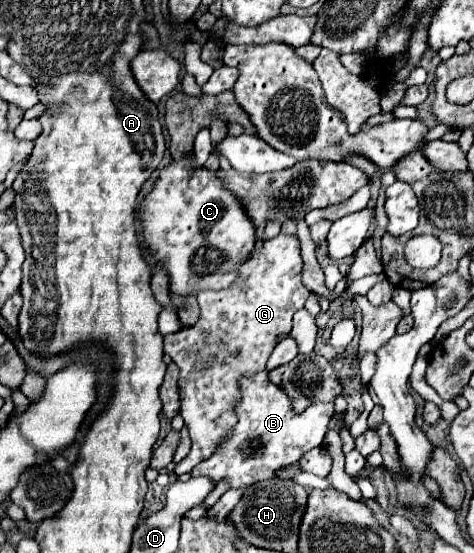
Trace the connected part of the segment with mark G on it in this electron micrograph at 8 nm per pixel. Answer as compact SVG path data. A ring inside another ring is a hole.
M277 235L271 241L265 241L261 249L253 249L247 261L239 267L239 275L235 283L221 291L199 291L199 307L201 317L193 327L181 327L177 333L165 337L165 353L173 359L179 367L179 415L185 419L185 427L191 437L191 451L189 455L175 465L175 473L183 475L189 473L197 463L205 461L215 453L219 441L227 437L229 429L235 427L235 403L239 401L239 381L243 377L251 377L265 369L265 363L271 351L277 345L279 335L287 335L291 331L293 313L305 305L309 291L301 283L301 249L297 237Z

